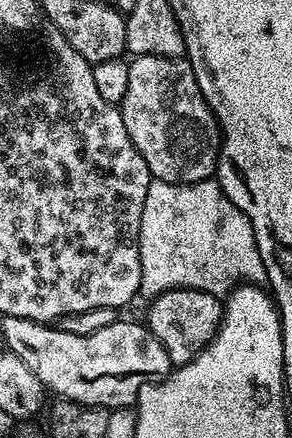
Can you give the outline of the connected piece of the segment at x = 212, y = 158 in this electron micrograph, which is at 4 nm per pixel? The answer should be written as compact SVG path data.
M156 55L134 56L129 62L129 86L125 89L121 110L125 129L137 153L145 157L145 165L149 165L152 179L170 183L196 183L215 175L215 167L219 164L221 142L219 123L205 101L195 80L193 69L186 58L170 59Z

